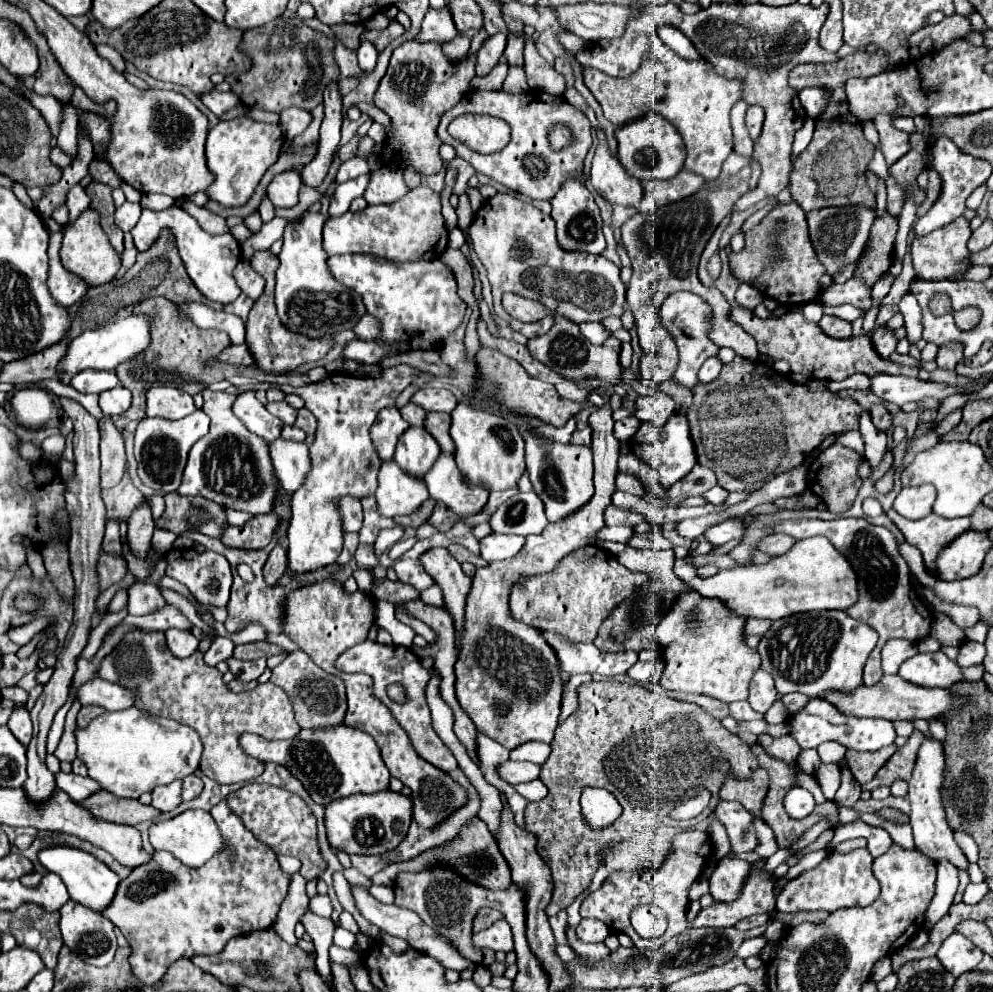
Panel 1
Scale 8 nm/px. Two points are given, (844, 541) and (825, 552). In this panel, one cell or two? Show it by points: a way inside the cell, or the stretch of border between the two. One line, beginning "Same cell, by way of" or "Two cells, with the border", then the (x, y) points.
Two cells, with the border (797, 541), (817, 535), (828, 538), (836, 547), (836, 550), (846, 557), (850, 566), (854, 569), (857, 576), (858, 597)

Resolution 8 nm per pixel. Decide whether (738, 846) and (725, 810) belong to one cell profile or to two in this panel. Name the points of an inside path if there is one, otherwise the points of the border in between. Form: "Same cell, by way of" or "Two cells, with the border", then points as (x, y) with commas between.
Same cell, by way of (738, 828)

